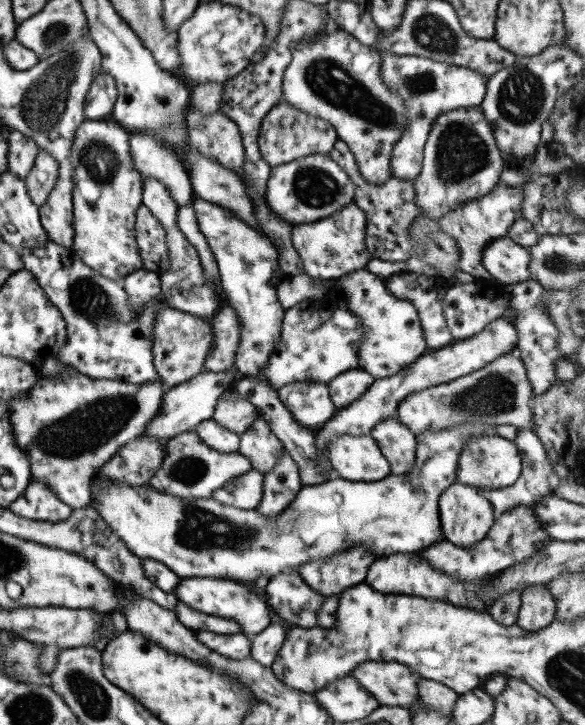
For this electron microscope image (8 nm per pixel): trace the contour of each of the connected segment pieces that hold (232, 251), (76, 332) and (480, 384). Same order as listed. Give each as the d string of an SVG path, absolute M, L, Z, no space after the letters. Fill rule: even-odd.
M193 198L193 209L200 227L204 233L207 243L211 248L212 254L216 259L218 270L220 272L220 287L224 296L228 298L228 305L234 310L240 320L240 346L235 354L234 369L239 372L240 376L254 378L256 381L268 384L269 379L265 376L264 370L269 366L269 361L273 354L276 343L280 340L282 322L285 308L278 301L276 288L278 284L287 279L286 274L282 272L279 265L279 254L268 236L260 234L258 230L248 226L240 216L236 216L234 210L210 204L202 198Z
M50 239L40 247L22 248L22 253L18 251L18 256L24 262L24 269L36 276L38 284L66 322L68 339L54 358L94 380L118 380L134 385L161 383L154 369L151 351L154 344L154 315L158 309L168 307L168 299L160 294L154 300L148 300L144 308L132 310L128 302L128 292L124 290L122 282L100 276L96 270L86 266L72 249L66 249Z
M517 349L458 380L410 394L400 401L395 416L415 435L462 424L510 424L518 429L534 431L535 419L531 406L534 395L520 357L521 351Z

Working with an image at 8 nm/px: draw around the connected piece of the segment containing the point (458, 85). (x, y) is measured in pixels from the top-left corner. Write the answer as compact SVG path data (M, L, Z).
M378 50L378 52L382 55L382 68L380 68L382 80L388 85L390 91L396 93L396 95L400 95L400 98L404 101L404 107L408 109L408 122L406 122L408 126L406 126L402 138L394 146L391 153L392 158L390 158L390 167L392 167L392 174L396 179L408 179L412 181L420 174L423 167L423 153L431 124L436 118L448 111L460 107L475 107L480 105L486 94L487 82L478 71L474 71L471 68L436 62L431 58L424 58L424 56L396 56L390 52L382 52L382 50Z

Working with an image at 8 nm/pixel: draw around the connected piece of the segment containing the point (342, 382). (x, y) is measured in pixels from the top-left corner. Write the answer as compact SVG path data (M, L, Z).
M351 368L336 376L327 386L332 402L340 409L360 399L374 382L375 379L368 372Z

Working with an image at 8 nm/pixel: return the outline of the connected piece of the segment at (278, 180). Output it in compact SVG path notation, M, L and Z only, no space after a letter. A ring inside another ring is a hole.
M314 154L271 167L265 202L292 226L317 221L354 202L355 186L347 172L329 155Z

